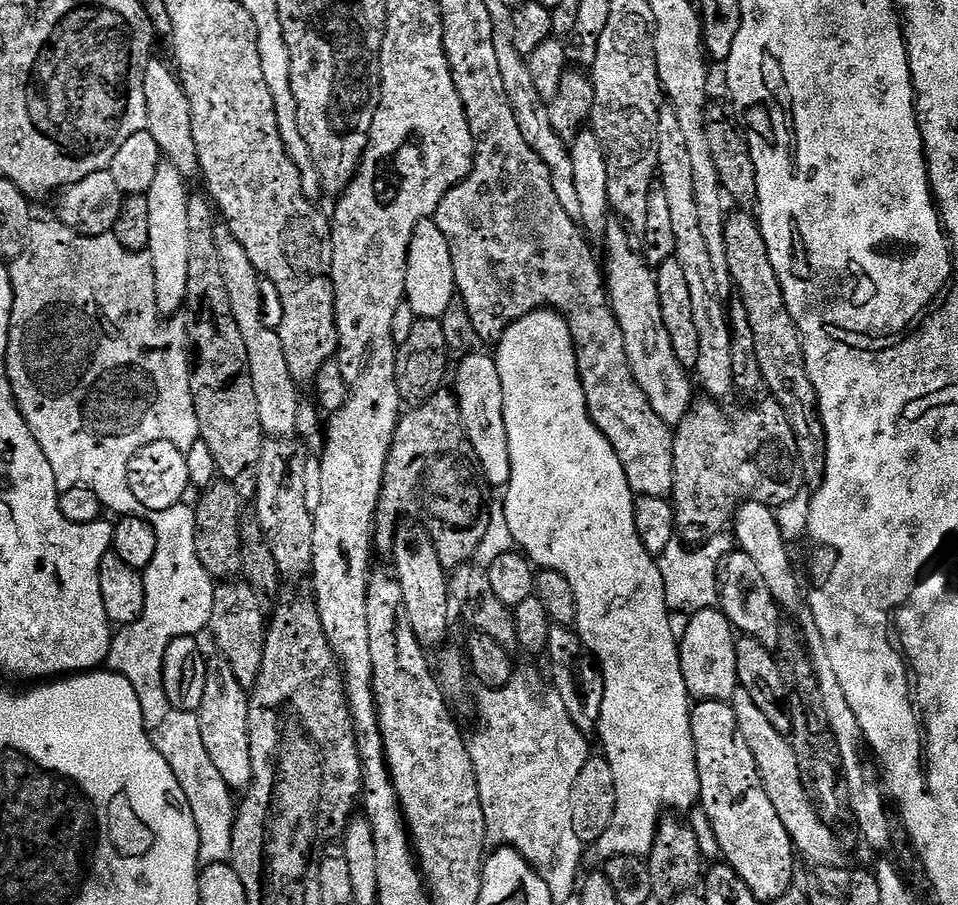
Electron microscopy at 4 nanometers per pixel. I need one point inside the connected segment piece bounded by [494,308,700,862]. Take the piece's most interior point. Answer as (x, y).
(569, 504)

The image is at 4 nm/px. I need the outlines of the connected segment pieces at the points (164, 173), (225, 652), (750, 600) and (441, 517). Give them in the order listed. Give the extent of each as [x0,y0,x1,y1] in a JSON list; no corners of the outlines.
[[147,162,190,314],[209,580,267,690],[718,550,782,650],[374,387,490,570]]

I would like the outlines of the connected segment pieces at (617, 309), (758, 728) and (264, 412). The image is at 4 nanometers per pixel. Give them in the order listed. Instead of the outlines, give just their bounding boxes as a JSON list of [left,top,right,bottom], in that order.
[[602,222,694,426],[730,687,844,868],[216,227,301,437]]

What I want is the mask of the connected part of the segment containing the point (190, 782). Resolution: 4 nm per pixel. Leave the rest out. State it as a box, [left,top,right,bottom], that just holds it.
[150,710,237,865]

